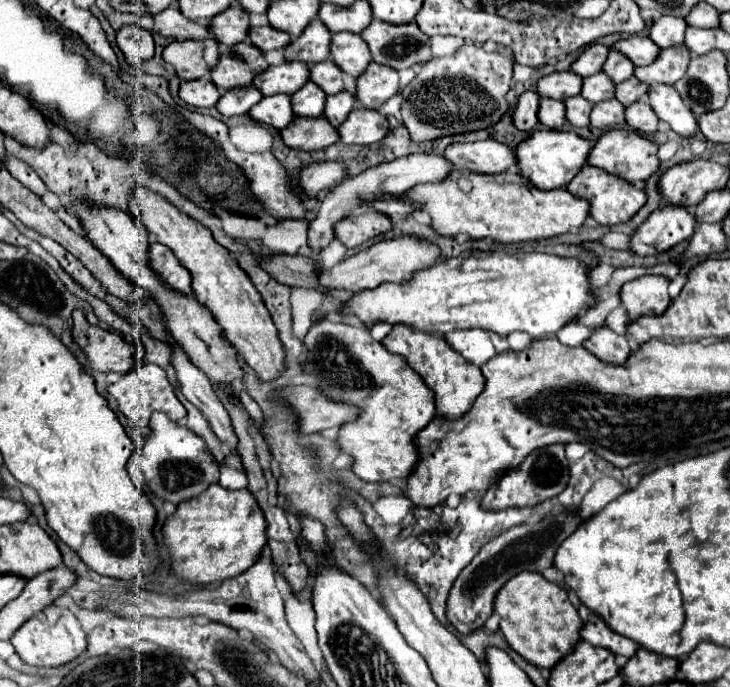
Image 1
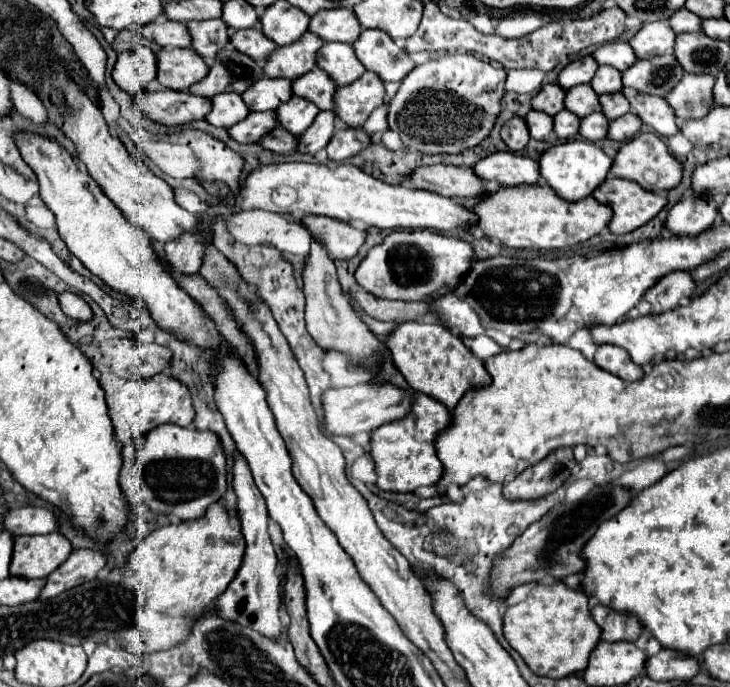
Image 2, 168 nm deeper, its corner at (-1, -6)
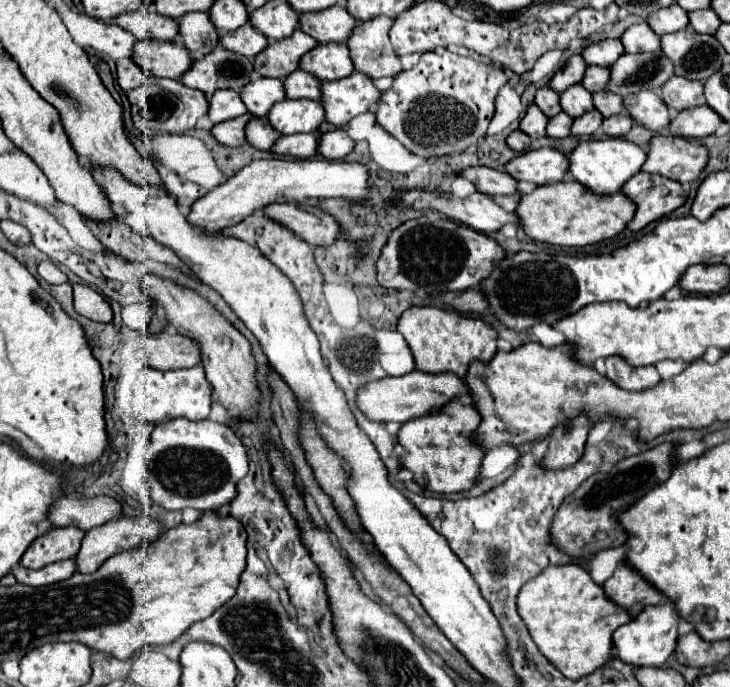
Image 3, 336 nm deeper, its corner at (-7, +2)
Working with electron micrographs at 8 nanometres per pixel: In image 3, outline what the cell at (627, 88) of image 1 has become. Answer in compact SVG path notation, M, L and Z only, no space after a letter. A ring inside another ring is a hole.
M606 90L592 94L592 100L594 100L594 108L596 108L604 118L614 116L614 114L620 114L620 112L624 110L622 98L620 98L618 94L608 94Z

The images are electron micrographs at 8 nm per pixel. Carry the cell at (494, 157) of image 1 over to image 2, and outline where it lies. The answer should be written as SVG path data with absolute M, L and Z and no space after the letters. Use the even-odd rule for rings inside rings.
M494 152L474 164L474 174L482 180L496 180L500 186L536 184L538 162L512 152Z

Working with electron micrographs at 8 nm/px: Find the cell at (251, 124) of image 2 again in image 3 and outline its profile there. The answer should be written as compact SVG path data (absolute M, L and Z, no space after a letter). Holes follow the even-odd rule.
M244 114L244 116L240 116L240 118L214 124L210 132L212 132L212 136L214 136L222 146L228 146L228 148L242 146L242 144L246 142L246 138L244 138L244 126L246 126L248 118L252 118L252 114Z

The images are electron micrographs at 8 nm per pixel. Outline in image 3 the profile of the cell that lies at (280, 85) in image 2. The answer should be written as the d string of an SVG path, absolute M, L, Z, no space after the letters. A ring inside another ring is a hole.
M254 78L248 86L242 88L240 96L250 114L266 116L274 102L280 102L284 98L284 86L282 80Z

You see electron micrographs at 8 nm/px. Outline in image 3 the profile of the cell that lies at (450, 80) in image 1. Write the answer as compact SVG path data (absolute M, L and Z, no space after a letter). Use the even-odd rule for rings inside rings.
M450 44L450 46L438 46L436 50L430 50L430 52L412 52L412 54L404 54L404 56L399 56L402 64L402 71L394 78L394 84L390 86L390 90L386 90L382 96L380 96L380 102L378 102L378 108L376 108L376 122L390 134L394 136L396 140L402 142L404 148L408 148L408 152L416 154L416 156L434 156L434 152L438 154L456 154L472 144L476 144L478 138L482 138L488 130L488 124L494 116L494 98L498 94L498 90L508 82L504 72L502 70L494 70L490 64L480 64L480 54L464 48L464 46L456 46L456 44Z

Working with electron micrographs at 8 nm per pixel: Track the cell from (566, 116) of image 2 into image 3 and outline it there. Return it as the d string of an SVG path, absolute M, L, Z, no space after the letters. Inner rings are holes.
M560 112L548 122L546 136L548 138L566 138L570 134L570 126L572 126L572 118L568 118L568 114Z

